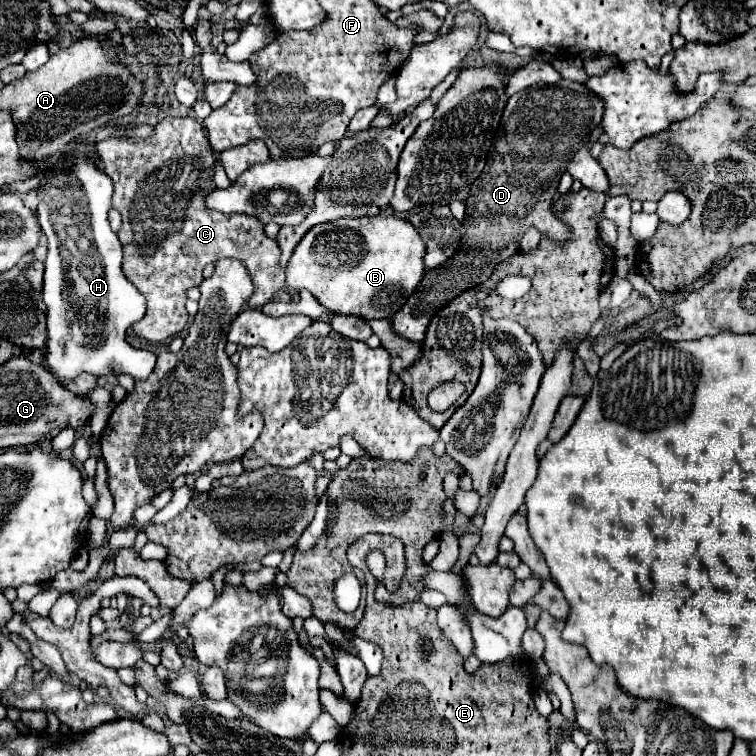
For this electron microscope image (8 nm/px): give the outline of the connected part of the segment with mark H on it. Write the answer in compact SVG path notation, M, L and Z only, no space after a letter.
M72 141L70 157L62 161L66 169L54 169L48 177L42 179L38 189L38 221L48 237L48 255L46 255L46 273L42 299L48 305L48 333L50 341L46 343L46 367L56 375L60 383L74 379L80 373L90 375L108 375L108 373L126 373L134 379L148 379L156 367L156 355L142 349L132 349L126 341L126 329L140 321L146 311L144 295L124 277L122 273L122 243L116 233L110 229L108 211L112 207L112 183L86 155L88 143Z

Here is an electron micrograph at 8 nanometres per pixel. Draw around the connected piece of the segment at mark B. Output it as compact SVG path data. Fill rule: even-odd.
M394 215L338 219L312 227L294 249L286 265L286 285L292 291L308 289L332 313L356 315L366 321L394 315L424 273L426 245L418 231Z

